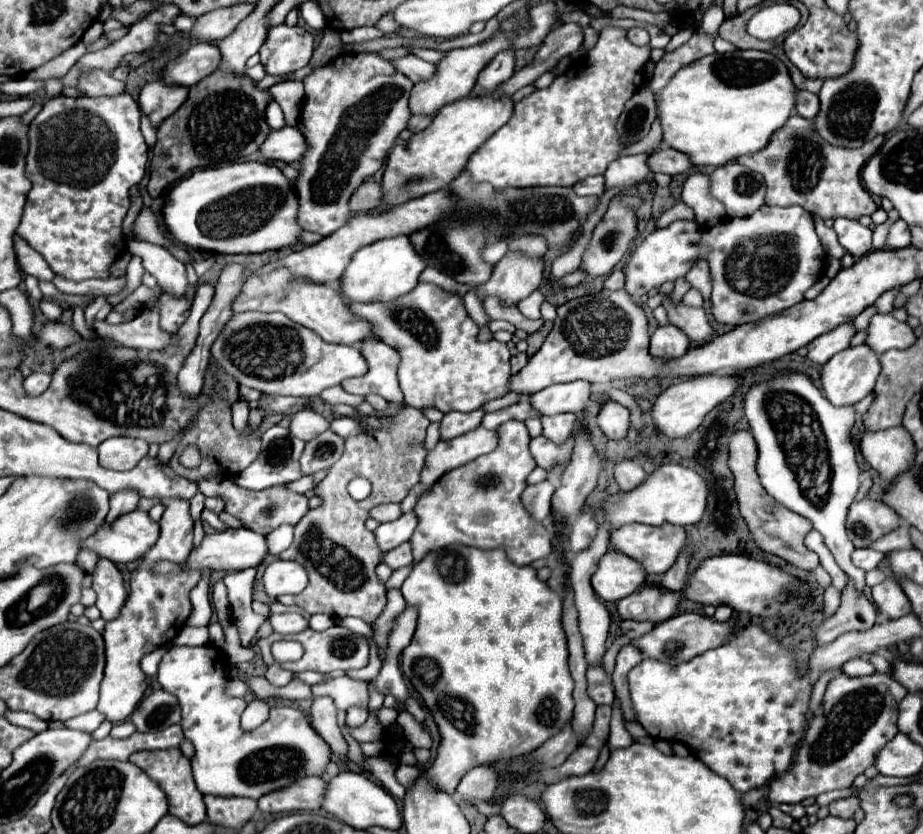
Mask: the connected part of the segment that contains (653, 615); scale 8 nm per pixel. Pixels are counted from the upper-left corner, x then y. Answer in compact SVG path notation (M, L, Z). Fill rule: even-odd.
M640 587L636 593L618 601L618 613L622 619L662 623L670 619L678 609L680 593L668 593L660 587Z

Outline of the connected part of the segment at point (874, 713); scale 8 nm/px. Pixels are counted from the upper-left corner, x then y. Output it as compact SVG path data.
M844 673L830 679L822 699L822 713L814 717L796 751L794 763L780 779L768 783L768 799L774 805L800 803L824 791L846 789L852 781L874 763L874 755L898 733L898 705L906 697L906 689L890 675L874 673L868 677L848 677Z

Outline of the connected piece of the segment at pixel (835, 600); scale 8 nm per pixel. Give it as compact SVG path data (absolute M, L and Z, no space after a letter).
M834 585L826 587L826 591L824 591L824 615L830 617L838 605L840 605L840 591L836 591Z

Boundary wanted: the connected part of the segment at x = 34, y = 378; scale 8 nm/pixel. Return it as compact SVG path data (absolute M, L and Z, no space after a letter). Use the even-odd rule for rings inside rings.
M30 373L24 379L24 389L28 395L40 395L42 391L46 391L50 385L50 375L48 373Z

